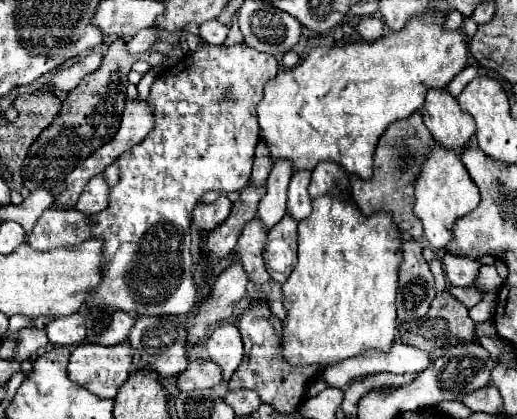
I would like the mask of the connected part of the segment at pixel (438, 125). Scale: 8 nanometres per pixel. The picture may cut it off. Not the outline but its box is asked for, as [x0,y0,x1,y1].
[424,89,476,153]

